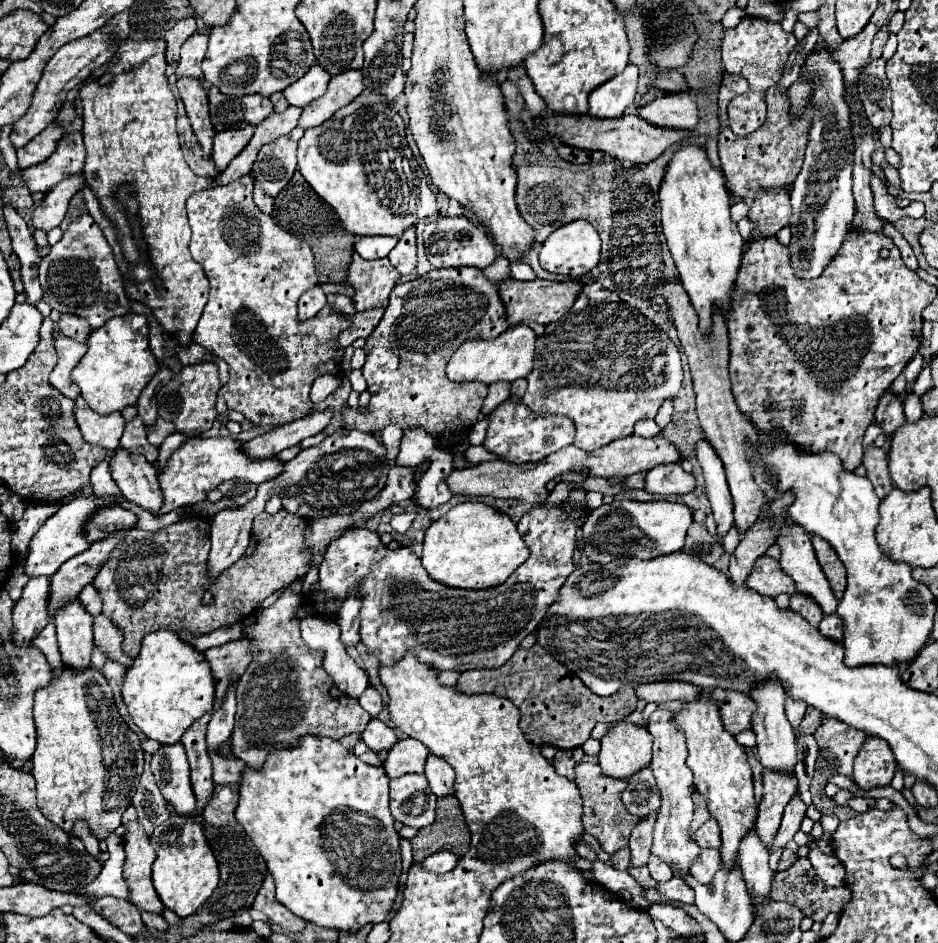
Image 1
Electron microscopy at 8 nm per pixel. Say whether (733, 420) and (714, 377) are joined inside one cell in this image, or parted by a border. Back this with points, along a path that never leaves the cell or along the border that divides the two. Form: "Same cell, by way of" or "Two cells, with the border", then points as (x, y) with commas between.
Same cell, by way of (733, 419)

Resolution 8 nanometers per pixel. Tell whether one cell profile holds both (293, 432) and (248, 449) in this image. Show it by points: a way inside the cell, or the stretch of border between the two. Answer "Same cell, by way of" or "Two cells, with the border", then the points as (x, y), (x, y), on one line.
Same cell, by way of (268, 443)

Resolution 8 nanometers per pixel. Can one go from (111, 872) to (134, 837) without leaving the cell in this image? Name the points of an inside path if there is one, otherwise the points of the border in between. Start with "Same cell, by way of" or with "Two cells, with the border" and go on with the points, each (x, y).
Two cells, with the border (123, 838), (126, 860), (123, 866), (122, 873), (123, 878), (125, 878), (126, 880), (126, 885), (128, 886), (128, 900)

